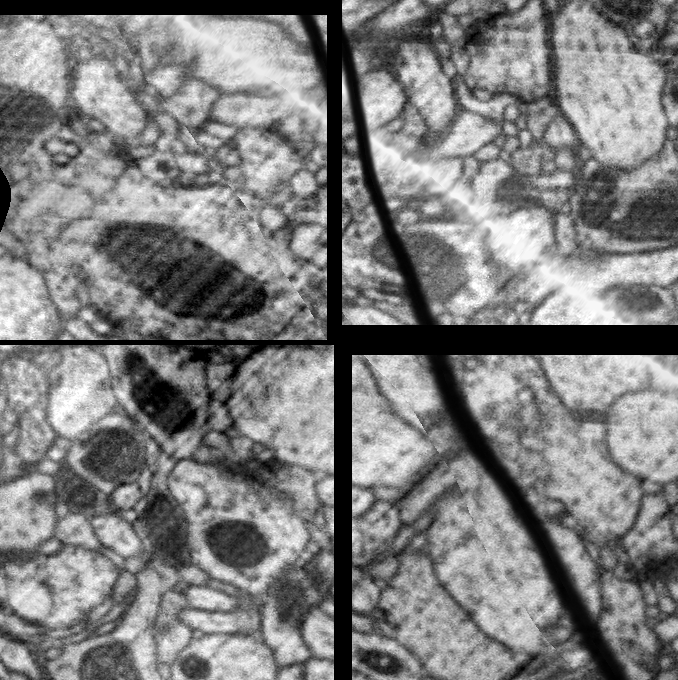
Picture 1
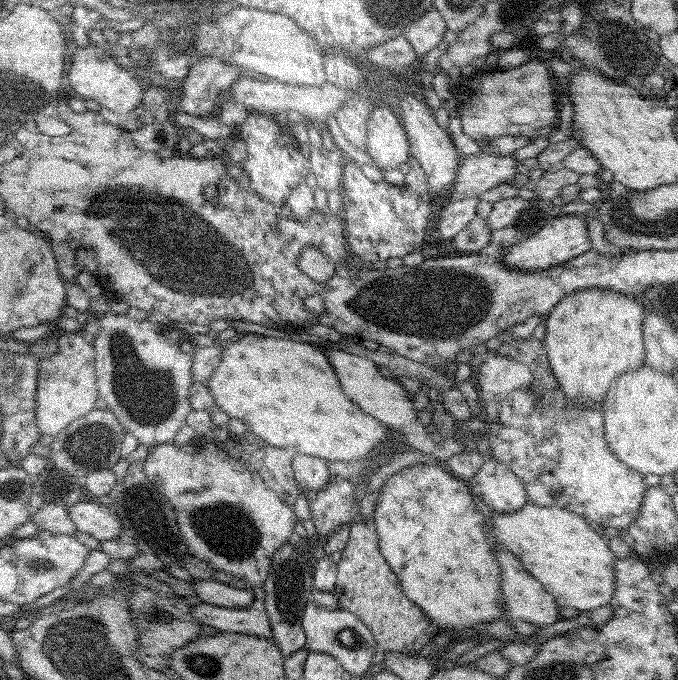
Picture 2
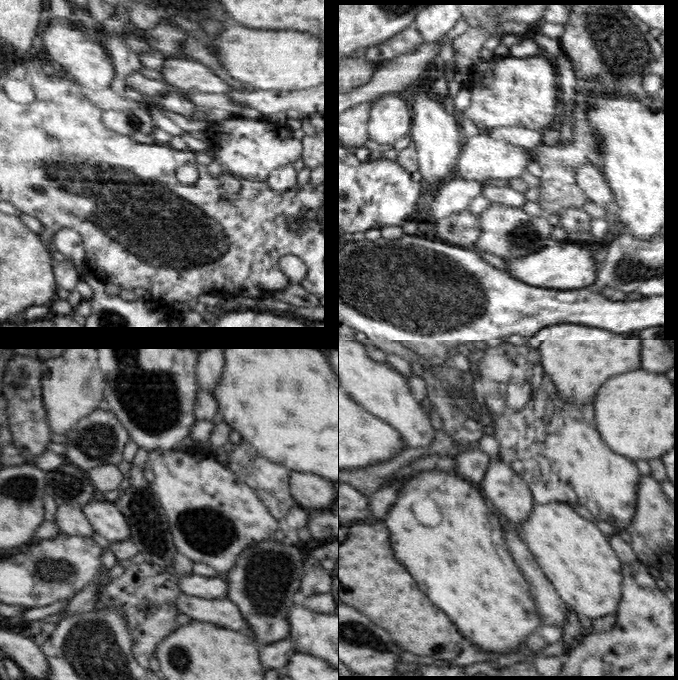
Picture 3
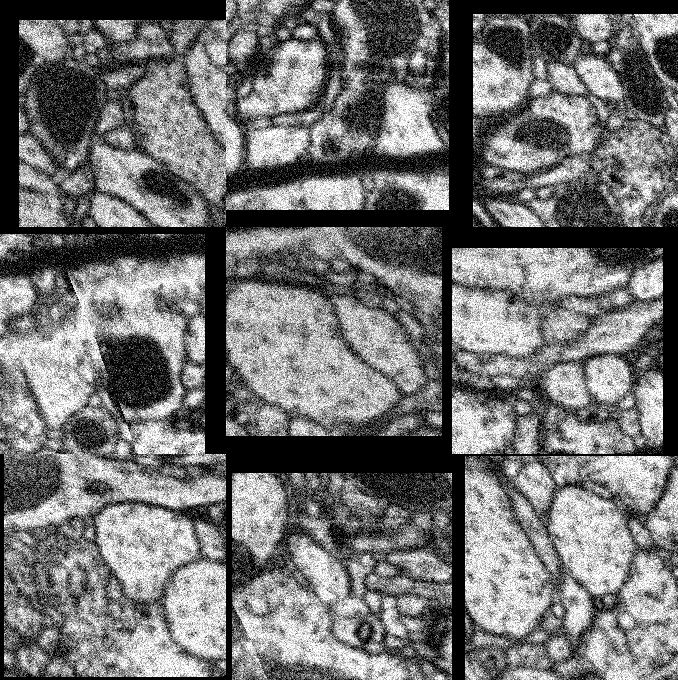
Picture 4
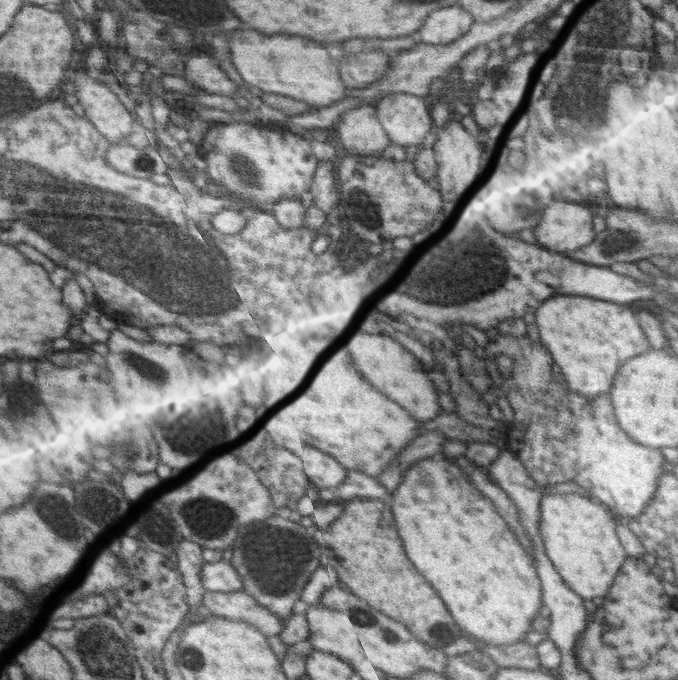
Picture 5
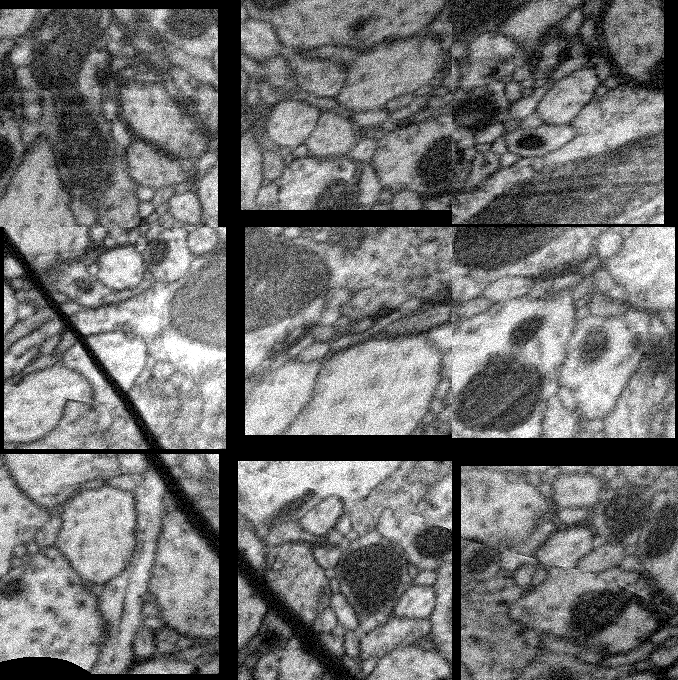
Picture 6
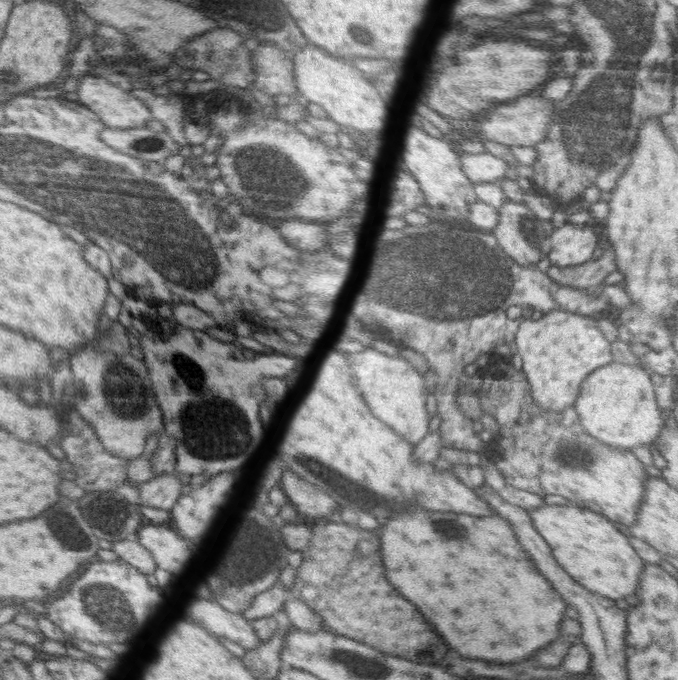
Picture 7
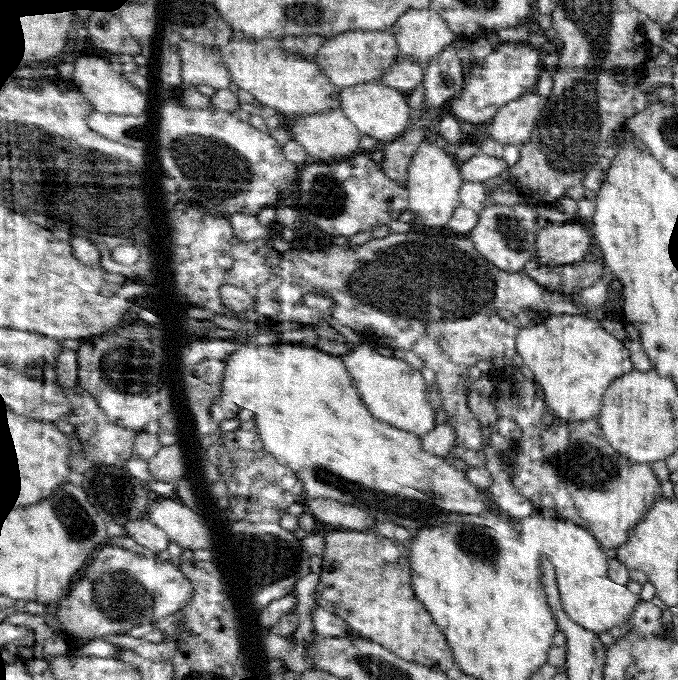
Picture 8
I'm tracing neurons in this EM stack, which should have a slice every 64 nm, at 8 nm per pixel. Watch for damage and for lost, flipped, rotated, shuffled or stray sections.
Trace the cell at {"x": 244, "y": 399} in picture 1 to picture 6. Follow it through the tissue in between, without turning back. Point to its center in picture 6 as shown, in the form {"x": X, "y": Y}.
{"x": 365, "y": 404}

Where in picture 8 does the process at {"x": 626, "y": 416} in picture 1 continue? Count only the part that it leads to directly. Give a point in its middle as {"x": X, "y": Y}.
{"x": 643, "y": 419}

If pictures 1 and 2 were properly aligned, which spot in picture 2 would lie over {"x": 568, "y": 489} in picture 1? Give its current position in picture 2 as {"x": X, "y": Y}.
{"x": 570, "y": 477}

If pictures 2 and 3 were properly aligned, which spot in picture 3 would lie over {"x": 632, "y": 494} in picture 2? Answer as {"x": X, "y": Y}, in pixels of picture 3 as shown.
{"x": 622, "y": 482}

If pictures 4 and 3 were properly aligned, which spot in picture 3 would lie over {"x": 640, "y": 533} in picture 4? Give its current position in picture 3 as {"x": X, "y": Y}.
{"x": 626, "y": 554}

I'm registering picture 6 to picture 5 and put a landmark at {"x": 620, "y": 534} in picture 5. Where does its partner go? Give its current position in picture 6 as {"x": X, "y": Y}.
{"x": 60, "y": 519}

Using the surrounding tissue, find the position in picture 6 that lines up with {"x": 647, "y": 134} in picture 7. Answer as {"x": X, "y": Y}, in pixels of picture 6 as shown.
{"x": 45, "y": 172}

